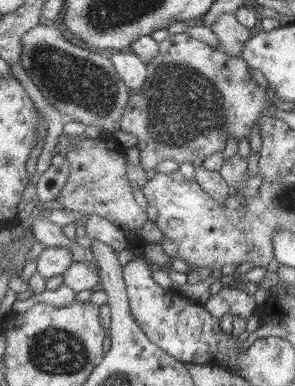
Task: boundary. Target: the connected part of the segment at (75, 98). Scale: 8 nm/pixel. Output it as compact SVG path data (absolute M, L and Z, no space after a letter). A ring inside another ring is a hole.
M52 22L37 25L20 38L21 66L26 74L56 110L82 124L102 126L104 135L109 136L114 125L120 125L123 108L130 98L130 87L116 74L108 58L72 44Z

